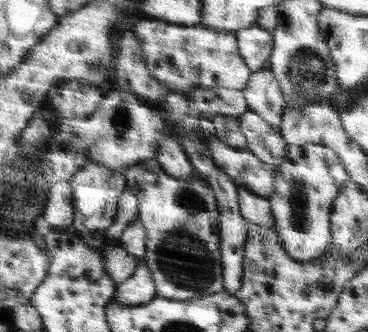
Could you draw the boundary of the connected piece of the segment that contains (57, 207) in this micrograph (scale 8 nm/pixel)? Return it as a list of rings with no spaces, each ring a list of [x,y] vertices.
[[[52,183],[42,218],[53,230],[72,225],[75,213],[69,183]]]

